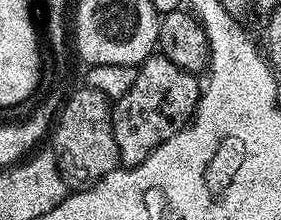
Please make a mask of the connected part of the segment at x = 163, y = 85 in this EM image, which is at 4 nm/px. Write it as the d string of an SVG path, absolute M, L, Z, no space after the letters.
M152 54L138 65L133 86L129 86L122 98L114 101L111 110L113 138L117 138L120 165L132 168L145 162L145 158L149 158L157 146L191 123L195 107L199 104L199 79L196 73L186 72L161 54Z

